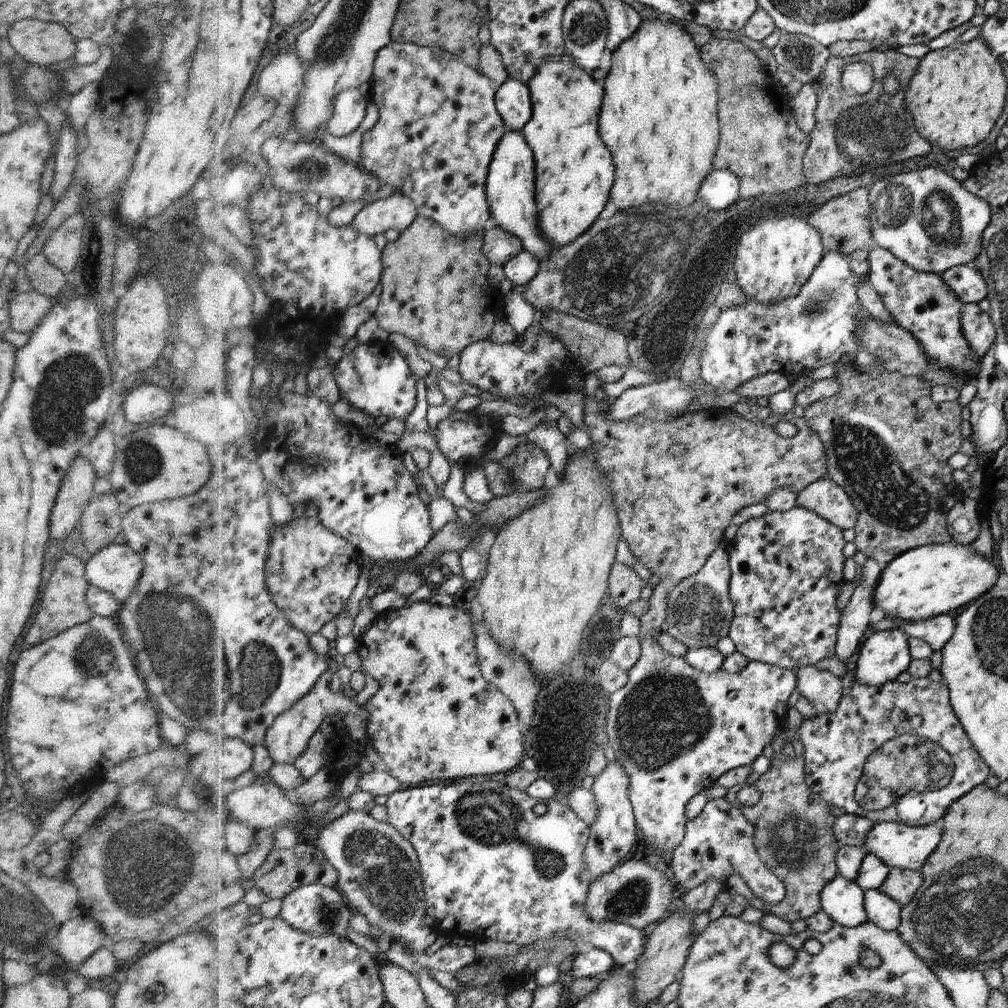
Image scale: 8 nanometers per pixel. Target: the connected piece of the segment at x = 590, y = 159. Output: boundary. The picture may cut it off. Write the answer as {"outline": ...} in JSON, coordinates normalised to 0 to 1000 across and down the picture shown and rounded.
{"outline":[[[560,57],[556,58],[556,62],[546,62],[542,60],[536,64],[533,73],[525,79],[525,88],[528,92],[529,115],[524,122],[521,123],[517,131],[521,134],[521,138],[525,142],[525,146],[529,148],[529,156],[532,161],[532,199],[533,207],[536,214],[536,225],[538,233],[546,240],[548,245],[558,245],[568,238],[571,238],[575,232],[581,230],[584,224],[587,224],[589,218],[595,214],[595,210],[599,208],[601,200],[603,200],[603,192],[609,179],[609,161],[607,161],[607,153],[603,151],[603,147],[599,145],[597,137],[593,135],[593,113],[596,110],[597,95],[599,95],[599,87],[587,77],[587,73],[583,75],[579,69],[573,67],[573,85],[571,85],[571,63],[569,62],[560,62]]]}

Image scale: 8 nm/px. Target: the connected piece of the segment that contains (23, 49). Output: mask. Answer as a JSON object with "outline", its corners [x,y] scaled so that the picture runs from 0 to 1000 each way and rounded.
{"outline":[[[22,19],[11,24],[7,37],[26,62],[52,65],[74,56],[74,38],[63,24]]]}

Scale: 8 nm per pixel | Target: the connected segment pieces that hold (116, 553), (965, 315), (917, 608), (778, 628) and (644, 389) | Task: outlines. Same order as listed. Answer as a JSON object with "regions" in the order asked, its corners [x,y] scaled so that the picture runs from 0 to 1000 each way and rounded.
{"regions":[[[[109,539],[87,552],[84,572],[89,580],[111,588],[122,600],[136,584],[144,558],[125,539]]],[[[957,301],[954,310],[954,332],[958,333],[967,356],[972,356],[988,339],[988,323],[984,313],[970,305],[970,302]]],[[[947,536],[932,541],[915,541],[886,554],[877,563],[867,584],[867,601],[871,599],[878,613],[888,616],[914,616],[943,608],[980,587],[992,570],[988,556],[970,551],[963,541]]],[[[790,502],[781,507],[768,507],[763,505],[762,507],[760,507],[760,510],[758,510],[758,512],[754,512],[754,514],[745,514],[744,516],[737,518],[733,522],[730,528],[730,532],[728,532],[728,535],[722,538],[723,559],[725,563],[725,574],[723,575],[723,590],[729,601],[727,617],[726,617],[726,621],[723,623],[722,630],[726,634],[726,637],[728,637],[730,646],[735,647],[744,656],[754,656],[762,659],[771,659],[774,663],[789,663],[789,664],[799,662],[800,660],[809,660],[813,655],[828,650],[829,639],[830,639],[830,627],[832,624],[832,619],[834,618],[834,609],[835,609],[831,606],[831,603],[829,602],[829,595],[831,595],[831,590],[834,587],[835,579],[839,577],[837,574],[837,569],[835,568],[835,565],[837,565],[837,558],[839,556],[837,550],[835,549],[835,545],[837,544],[837,541],[840,538],[837,537],[837,531],[835,530],[835,527],[836,526],[834,524],[831,524],[828,520],[825,520],[823,517],[820,517],[818,513],[812,512],[812,509],[809,509],[808,507],[805,507],[804,505],[795,502]]],[[[667,374],[653,380],[625,384],[612,396],[608,396],[597,407],[597,411],[606,418],[615,419],[637,412],[642,404],[676,410],[690,391],[689,385],[682,382],[675,374]]]]}

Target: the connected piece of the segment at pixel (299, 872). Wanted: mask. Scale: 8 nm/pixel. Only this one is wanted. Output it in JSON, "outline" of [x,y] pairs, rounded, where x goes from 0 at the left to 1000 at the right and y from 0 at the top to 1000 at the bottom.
{"outline":[[[272,842],[264,857],[254,865],[249,878],[261,883],[269,892],[283,892],[292,883],[302,878],[309,878],[317,873],[317,857],[315,853],[298,853],[296,845],[292,842]]]}

